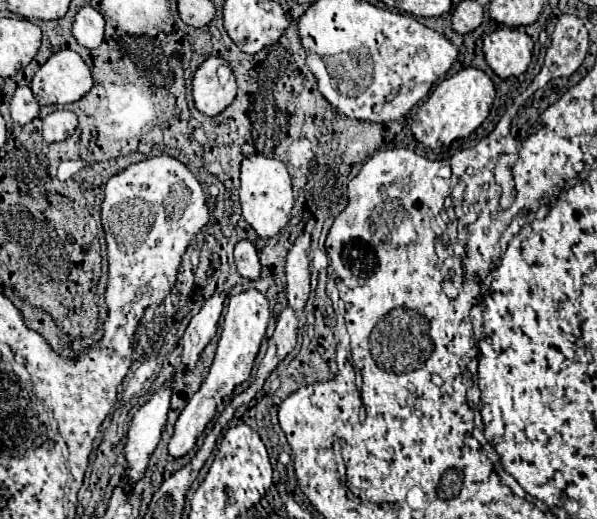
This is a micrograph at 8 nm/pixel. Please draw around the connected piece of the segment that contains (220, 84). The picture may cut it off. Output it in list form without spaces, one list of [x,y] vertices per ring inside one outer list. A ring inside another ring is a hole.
[[[222,58],[204,60],[194,72],[192,80],[192,98],[196,110],[204,116],[218,116],[226,106],[232,104],[236,96],[234,74]]]

